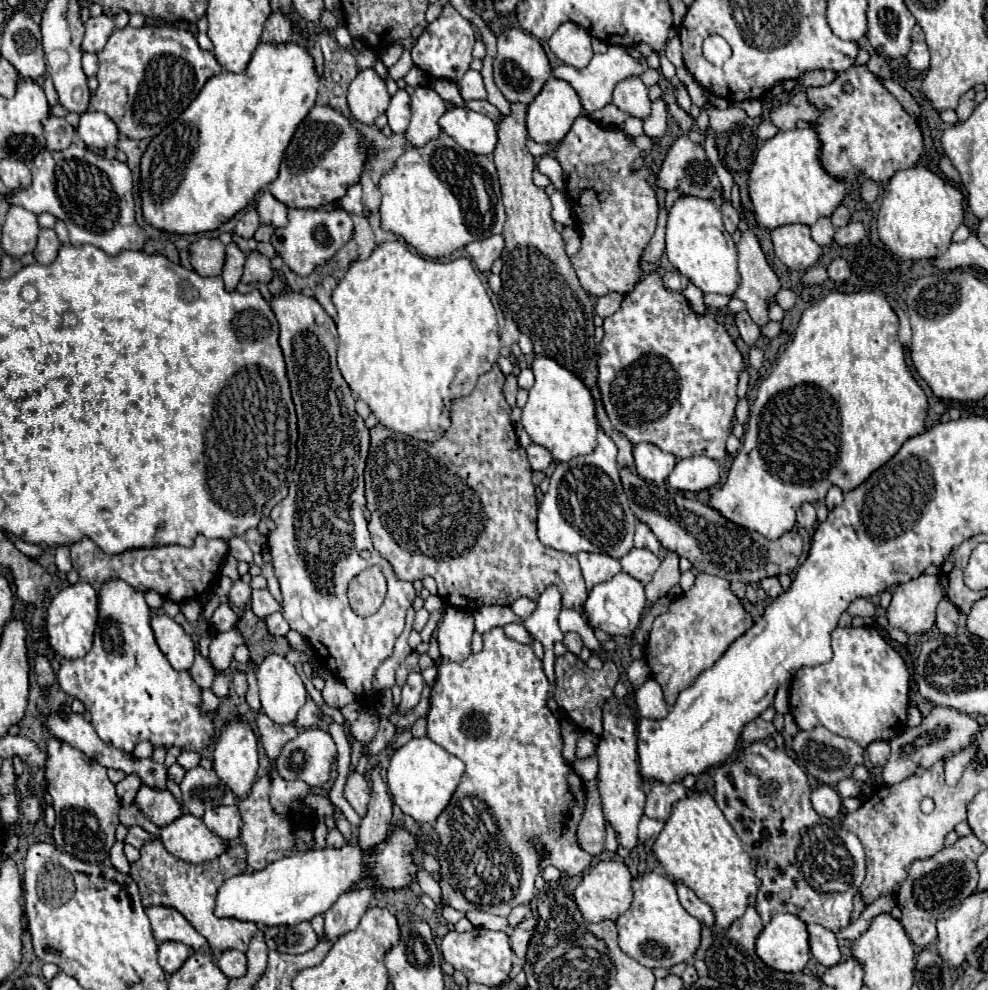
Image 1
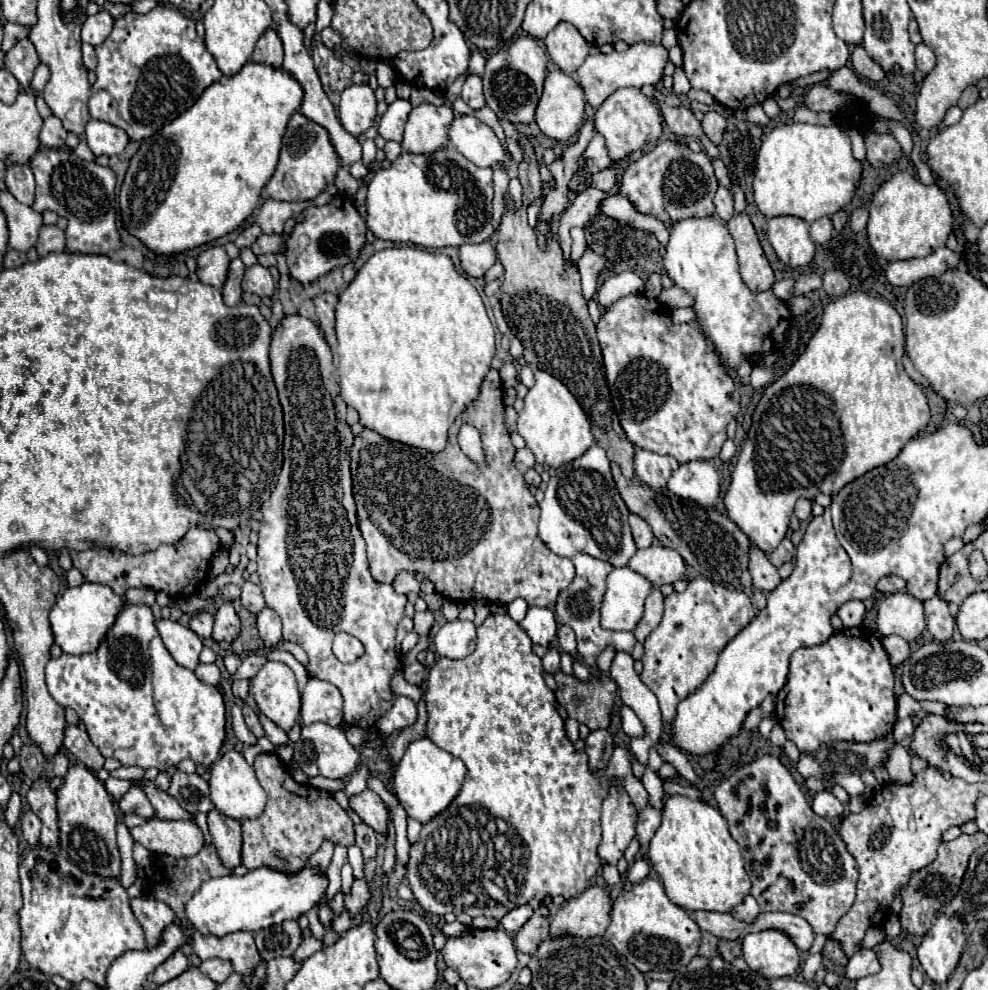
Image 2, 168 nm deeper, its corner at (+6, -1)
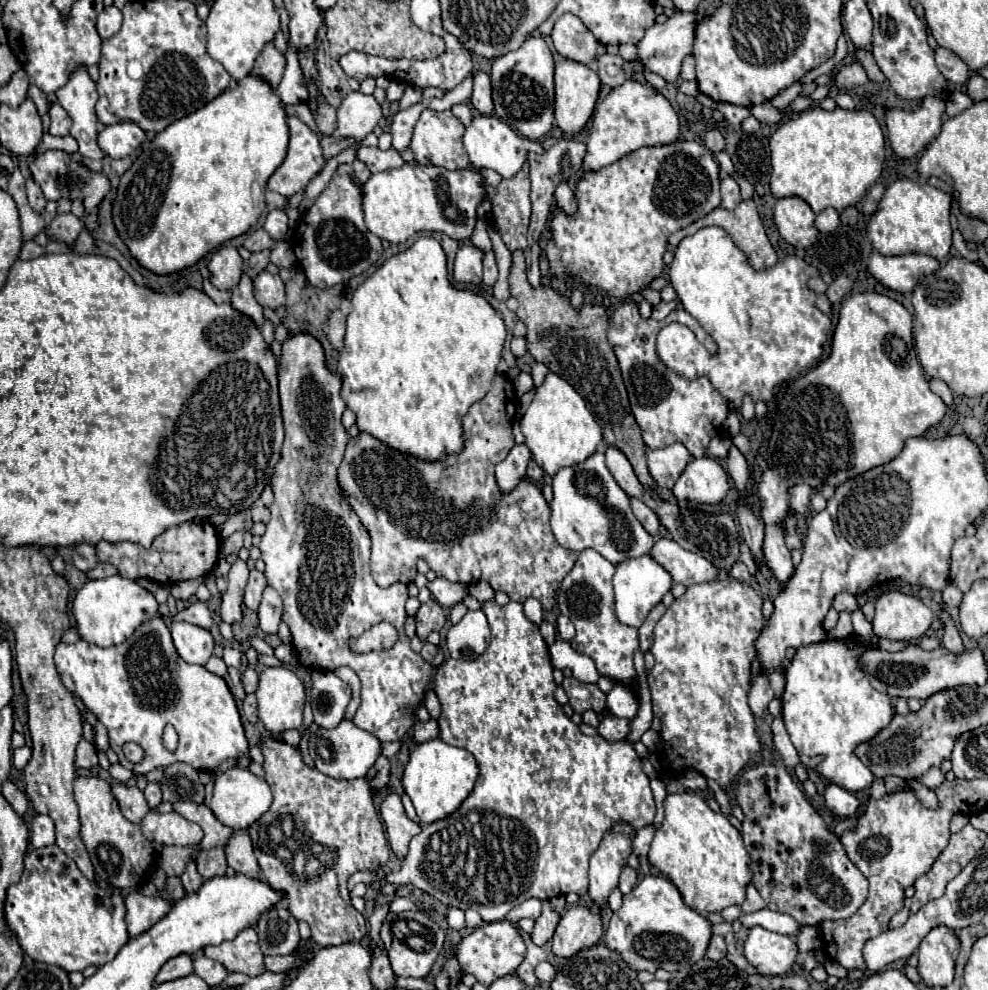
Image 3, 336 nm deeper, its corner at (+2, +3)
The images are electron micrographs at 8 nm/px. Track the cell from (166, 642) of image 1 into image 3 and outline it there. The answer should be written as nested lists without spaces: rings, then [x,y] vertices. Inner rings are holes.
[[[171,623],[169,625],[173,643],[183,661],[193,665],[205,665],[213,655],[213,637],[207,629],[193,623]]]

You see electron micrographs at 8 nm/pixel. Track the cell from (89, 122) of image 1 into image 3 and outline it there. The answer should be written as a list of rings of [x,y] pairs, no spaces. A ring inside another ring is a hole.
[[[131,121],[103,127],[97,137],[97,143],[103,149],[103,153],[113,159],[131,155],[143,141],[145,141],[145,131]]]

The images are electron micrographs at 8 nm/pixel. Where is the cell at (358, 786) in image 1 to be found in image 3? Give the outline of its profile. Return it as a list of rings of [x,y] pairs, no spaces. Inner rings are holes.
[[[395,793],[385,795],[385,799],[381,803],[381,809],[379,809],[379,815],[385,821],[387,839],[389,839],[389,845],[393,849],[393,853],[399,859],[403,859],[407,855],[407,851],[409,851],[409,841],[417,833],[421,833],[421,825],[411,821],[405,815],[405,809],[401,805],[401,797],[395,795]]]

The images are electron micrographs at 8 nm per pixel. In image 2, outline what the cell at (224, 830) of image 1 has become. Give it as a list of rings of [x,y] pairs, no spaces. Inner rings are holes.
[[[213,809],[207,813],[207,825],[223,865],[229,869],[241,865],[241,823]]]

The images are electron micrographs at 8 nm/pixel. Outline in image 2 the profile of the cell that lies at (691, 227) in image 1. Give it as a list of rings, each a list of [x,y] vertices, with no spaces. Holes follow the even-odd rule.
[[[687,217],[671,227],[663,267],[675,285],[683,287],[695,297],[697,321],[707,339],[717,347],[723,361],[737,367],[745,355],[769,353],[783,341],[791,323],[787,305],[773,297],[771,291],[751,293],[739,275],[739,263],[733,239],[725,223],[709,217]]]

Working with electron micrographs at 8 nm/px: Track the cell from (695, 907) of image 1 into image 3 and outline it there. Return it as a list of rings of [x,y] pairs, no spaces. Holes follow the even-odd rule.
[[[761,909],[757,913],[743,915],[739,921],[743,923],[743,927],[749,927],[749,929],[755,925],[761,925],[769,931],[777,931],[777,933],[783,933],[789,937],[797,937],[801,931],[801,925],[793,917],[779,913],[779,911],[771,911],[771,909]]]

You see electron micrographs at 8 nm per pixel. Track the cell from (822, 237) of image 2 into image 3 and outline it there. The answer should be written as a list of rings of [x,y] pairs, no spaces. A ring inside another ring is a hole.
[[[829,207],[829,209],[823,209],[821,213],[817,213],[815,217],[815,227],[821,231],[821,233],[831,233],[839,227],[839,213]]]

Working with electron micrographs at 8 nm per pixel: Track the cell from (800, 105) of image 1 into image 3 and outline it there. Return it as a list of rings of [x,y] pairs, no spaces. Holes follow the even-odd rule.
[[[849,61],[849,63],[845,63],[845,65],[837,71],[833,85],[835,85],[837,89],[843,89],[843,91],[845,91],[845,89],[853,89],[853,87],[857,87],[857,85],[863,85],[863,83],[867,83],[867,81],[869,81],[869,77],[867,77],[863,65],[861,65],[859,61]]]

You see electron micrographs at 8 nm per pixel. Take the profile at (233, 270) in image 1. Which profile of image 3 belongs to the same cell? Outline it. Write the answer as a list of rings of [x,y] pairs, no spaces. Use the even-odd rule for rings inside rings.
[[[247,275],[241,277],[239,285],[231,291],[231,297],[233,297],[233,299],[231,299],[231,305],[233,305],[239,313],[245,313],[247,317],[253,319],[253,323],[255,323],[257,327],[263,327],[263,323],[265,323],[263,307],[255,301],[255,297],[253,297],[253,283],[251,283],[251,279],[249,279]]]

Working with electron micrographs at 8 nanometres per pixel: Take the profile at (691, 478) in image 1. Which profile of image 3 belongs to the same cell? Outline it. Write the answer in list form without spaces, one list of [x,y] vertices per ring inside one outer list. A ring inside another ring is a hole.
[[[693,459],[673,487],[677,499],[689,499],[695,503],[719,503],[729,491],[729,479],[723,467],[711,459]]]

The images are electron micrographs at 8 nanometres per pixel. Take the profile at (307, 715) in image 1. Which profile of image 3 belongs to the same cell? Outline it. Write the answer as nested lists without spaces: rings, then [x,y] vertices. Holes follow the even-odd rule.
[[[315,669],[311,673],[313,689],[311,689],[311,707],[315,715],[315,723],[325,729],[333,729],[341,723],[345,709],[351,701],[351,687],[341,681],[333,671]]]

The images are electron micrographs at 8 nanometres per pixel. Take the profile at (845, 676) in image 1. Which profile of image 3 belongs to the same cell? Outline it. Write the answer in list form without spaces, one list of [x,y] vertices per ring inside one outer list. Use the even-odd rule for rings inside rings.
[[[819,641],[813,645],[805,645],[797,649],[797,655],[793,657],[791,665],[785,671],[785,693],[781,699],[783,705],[783,721],[789,731],[789,737],[797,751],[807,757],[817,757],[823,755],[825,759],[817,765],[817,771],[825,775],[831,783],[851,791],[867,791],[873,783],[873,773],[869,771],[867,765],[861,763],[861,759],[855,755],[855,747],[859,743],[865,743],[873,739],[889,721],[893,719],[893,707],[891,707],[891,697],[887,693],[879,693],[877,689],[871,687],[867,675],[859,669],[859,653],[867,645],[857,641],[855,649],[849,649],[843,641]]]

